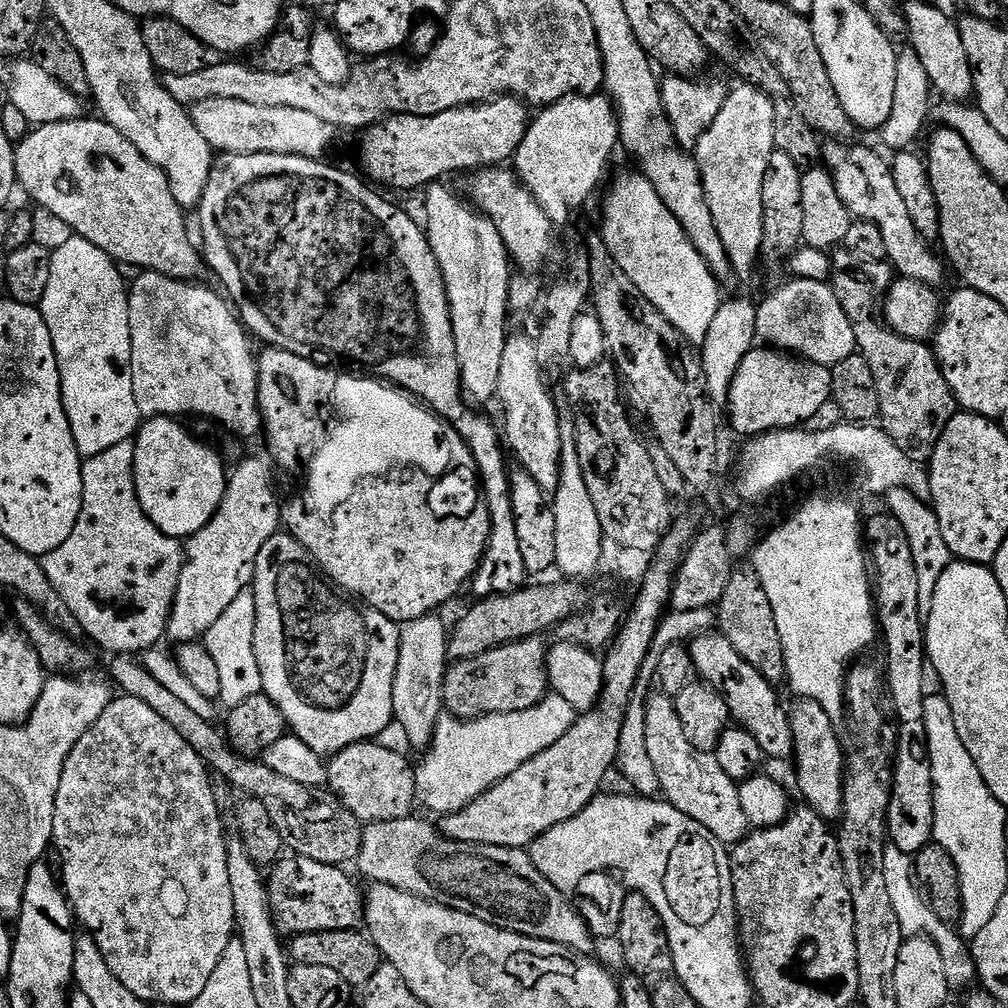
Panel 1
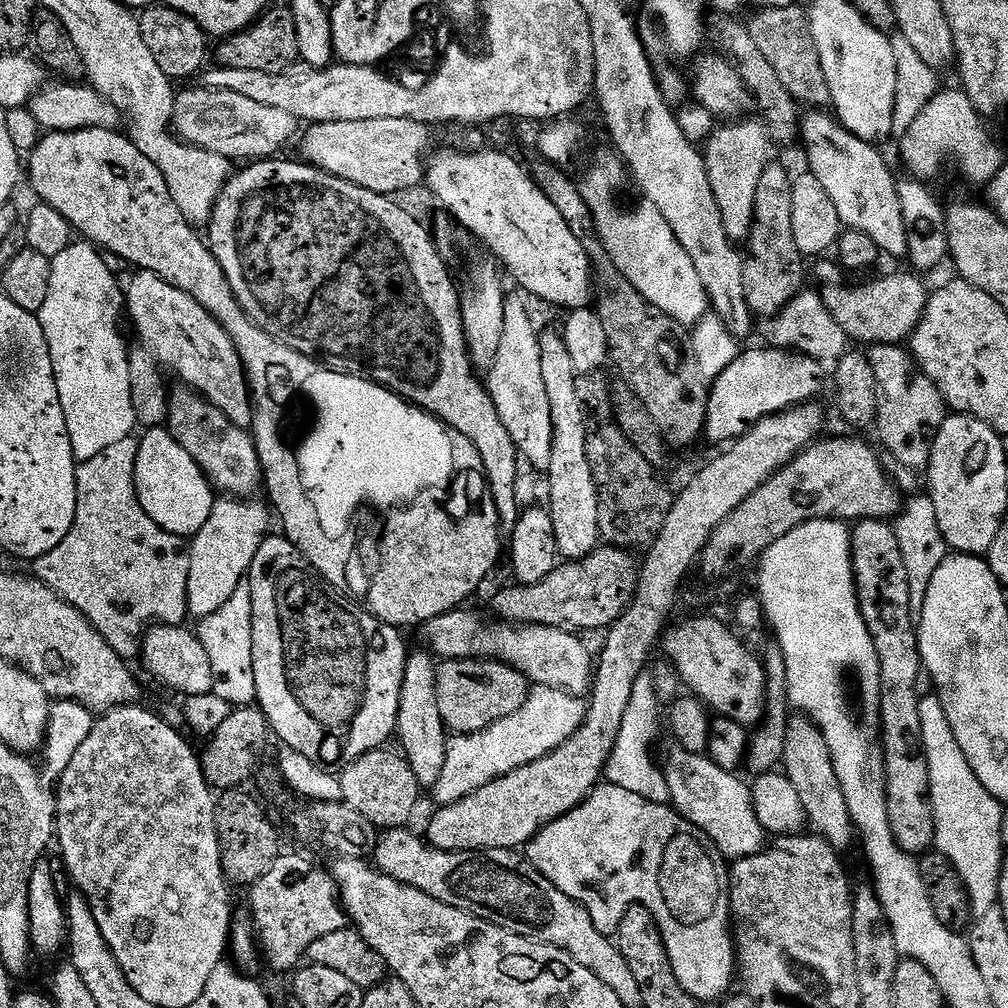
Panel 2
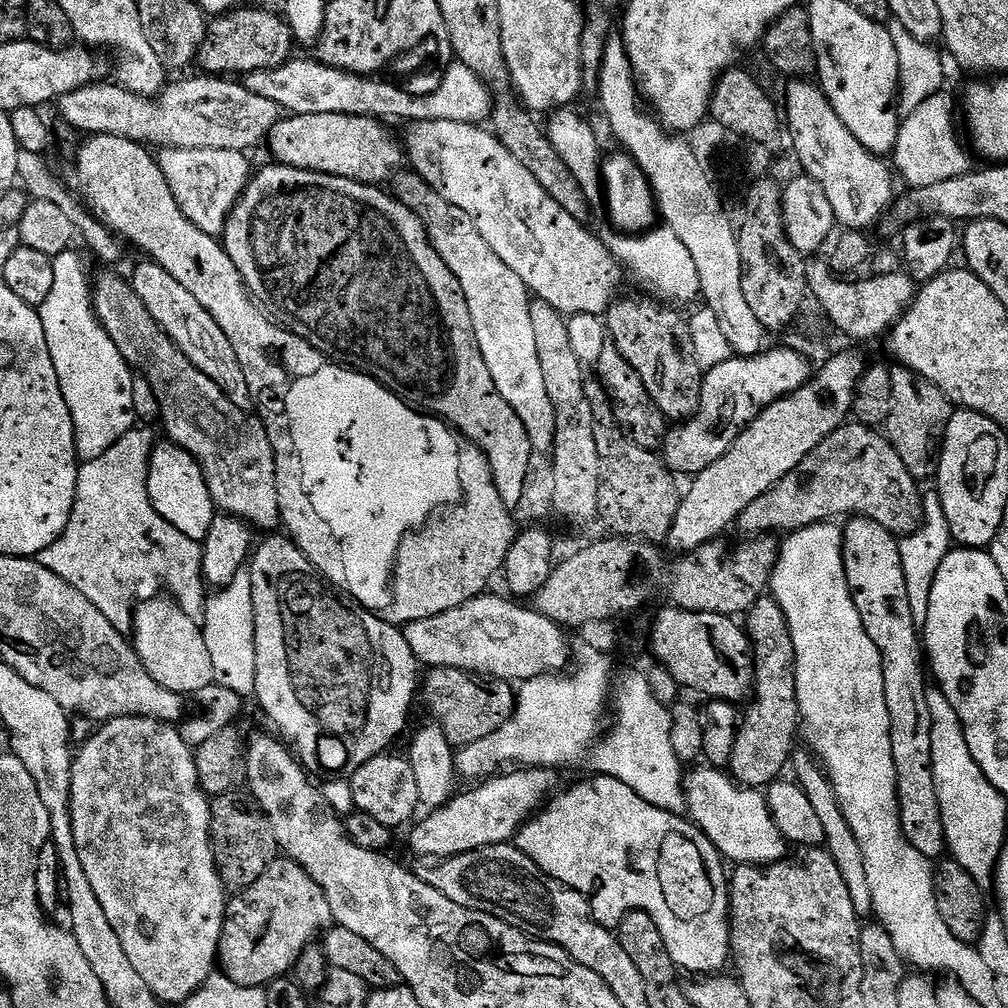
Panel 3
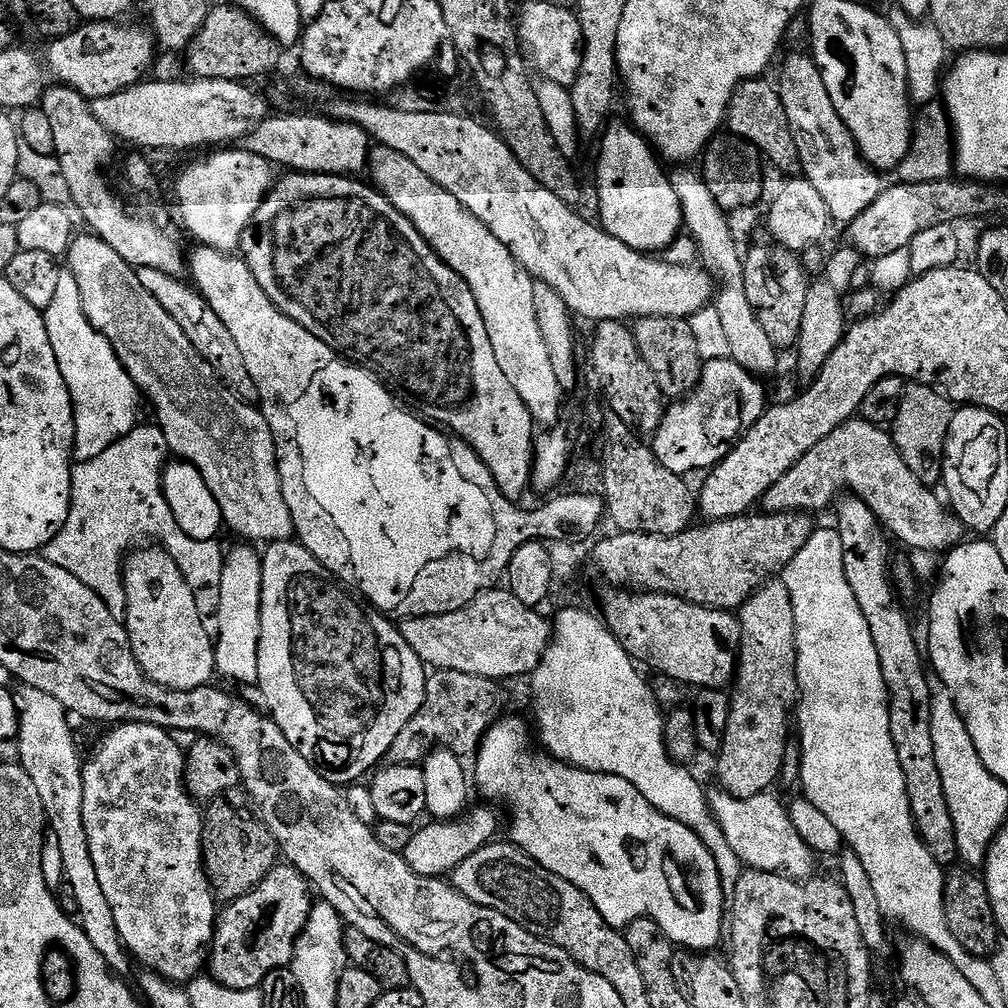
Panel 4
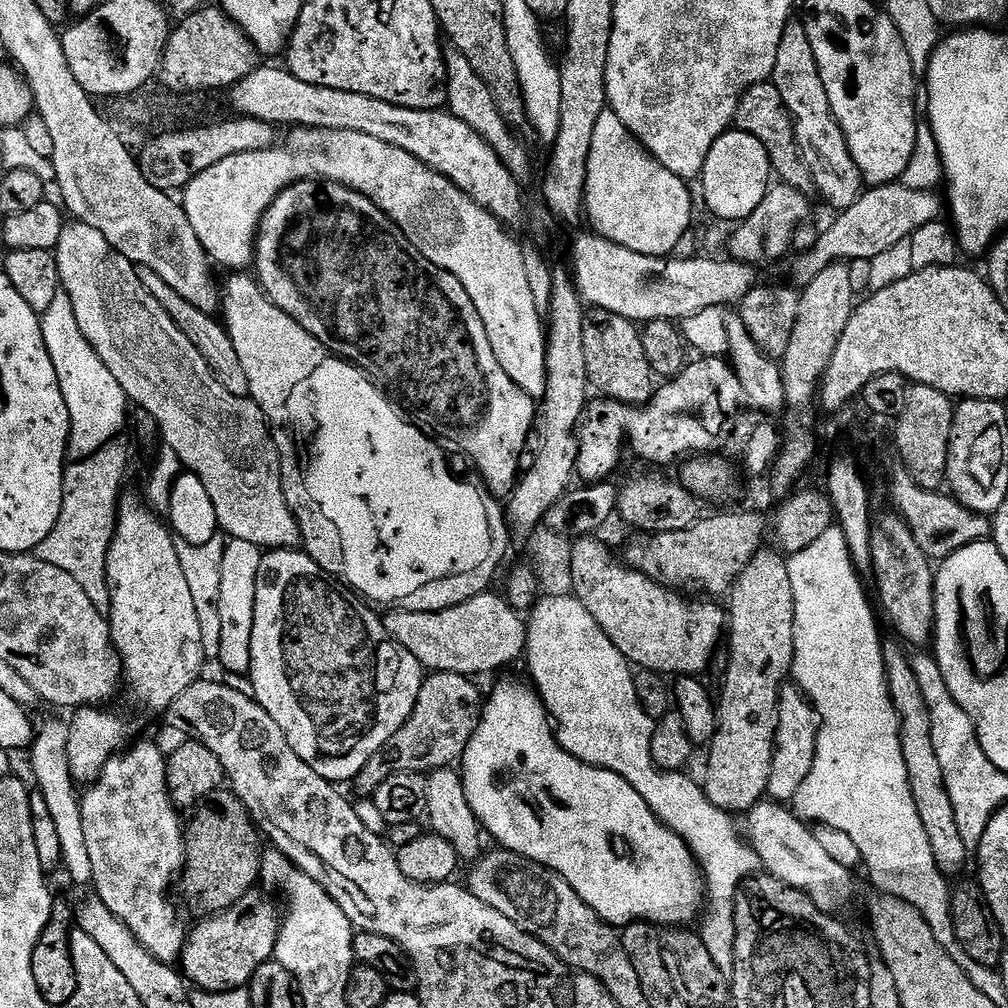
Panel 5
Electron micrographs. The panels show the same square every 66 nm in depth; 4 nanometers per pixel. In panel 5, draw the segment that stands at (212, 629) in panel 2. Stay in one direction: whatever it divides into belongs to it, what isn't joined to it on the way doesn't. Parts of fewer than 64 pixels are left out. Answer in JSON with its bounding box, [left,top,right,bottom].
[218,540,264,677]

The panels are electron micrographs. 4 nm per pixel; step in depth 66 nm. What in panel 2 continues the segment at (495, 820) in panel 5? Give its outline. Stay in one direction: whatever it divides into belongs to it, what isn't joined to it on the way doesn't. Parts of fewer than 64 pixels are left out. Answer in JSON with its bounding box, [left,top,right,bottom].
[532,784,737,1002]

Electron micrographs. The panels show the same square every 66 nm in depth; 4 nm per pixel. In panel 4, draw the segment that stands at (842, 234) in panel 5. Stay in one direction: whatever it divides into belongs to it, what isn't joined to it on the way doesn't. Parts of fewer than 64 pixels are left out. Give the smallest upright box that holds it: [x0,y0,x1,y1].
[846,178,996,261]

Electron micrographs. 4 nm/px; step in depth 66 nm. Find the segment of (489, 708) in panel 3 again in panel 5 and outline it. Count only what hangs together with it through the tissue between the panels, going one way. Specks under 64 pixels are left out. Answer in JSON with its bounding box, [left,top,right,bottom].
[354,672,482,798]

